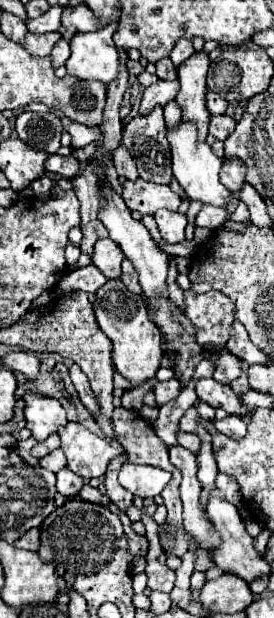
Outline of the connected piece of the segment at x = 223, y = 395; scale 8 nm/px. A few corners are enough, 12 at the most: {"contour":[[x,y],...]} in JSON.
{"contour":[[198,379],[200,401],[228,415],[252,415],[230,385]]}

